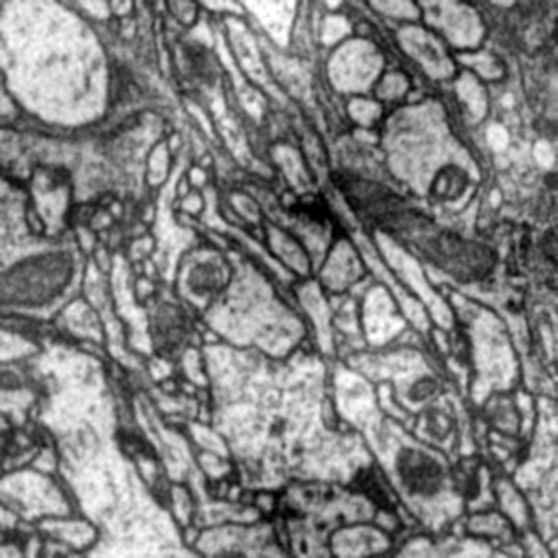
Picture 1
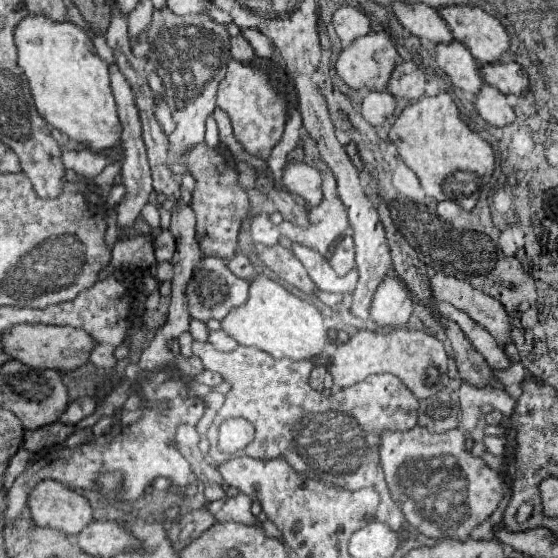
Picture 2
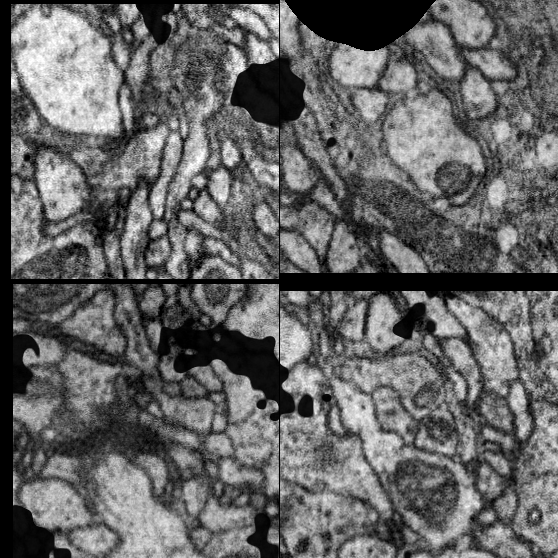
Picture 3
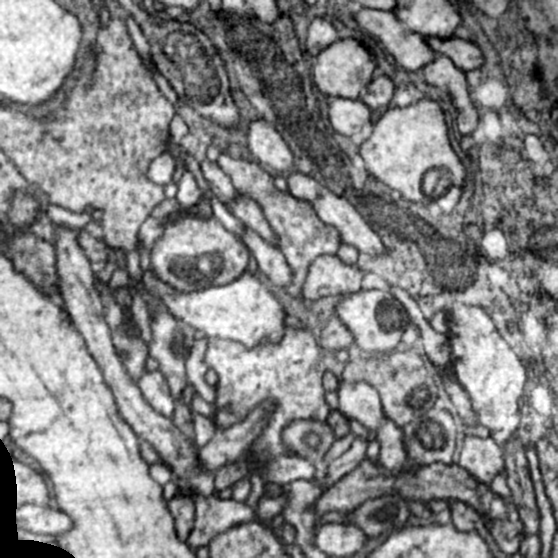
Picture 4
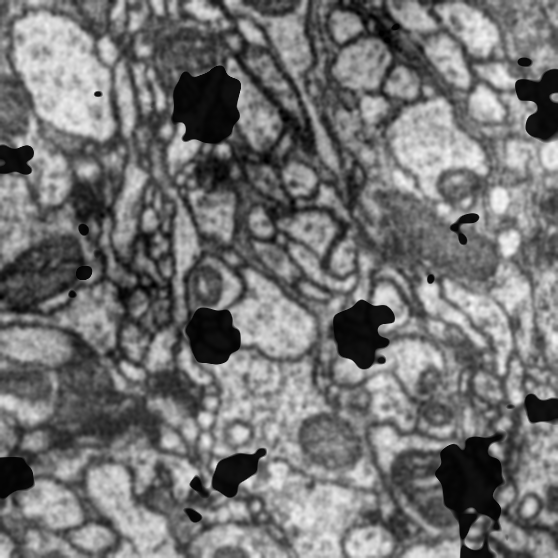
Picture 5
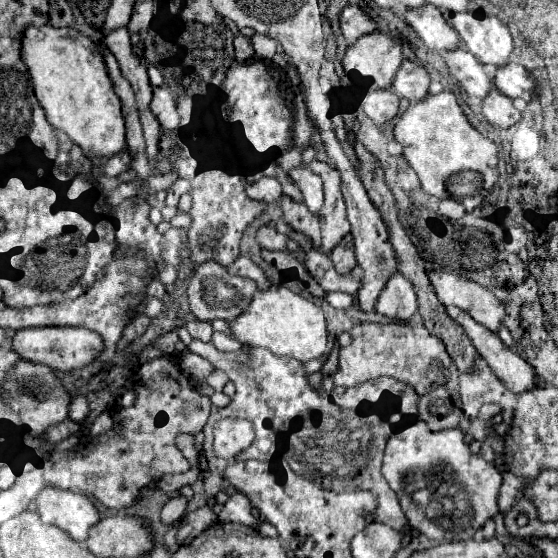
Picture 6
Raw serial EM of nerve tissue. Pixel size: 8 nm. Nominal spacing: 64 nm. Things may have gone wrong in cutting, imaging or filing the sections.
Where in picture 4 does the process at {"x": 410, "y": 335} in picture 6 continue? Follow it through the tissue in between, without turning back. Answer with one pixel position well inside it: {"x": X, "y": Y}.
{"x": 407, "y": 390}

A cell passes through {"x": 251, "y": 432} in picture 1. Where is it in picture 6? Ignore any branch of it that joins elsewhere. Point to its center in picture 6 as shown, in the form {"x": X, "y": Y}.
{"x": 339, "y": 445}

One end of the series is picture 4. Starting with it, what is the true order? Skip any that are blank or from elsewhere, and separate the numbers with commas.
4, 1, 3, 5, 2, 6

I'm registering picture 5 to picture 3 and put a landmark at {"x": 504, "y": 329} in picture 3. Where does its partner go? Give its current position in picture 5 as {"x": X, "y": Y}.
{"x": 503, "y": 317}

